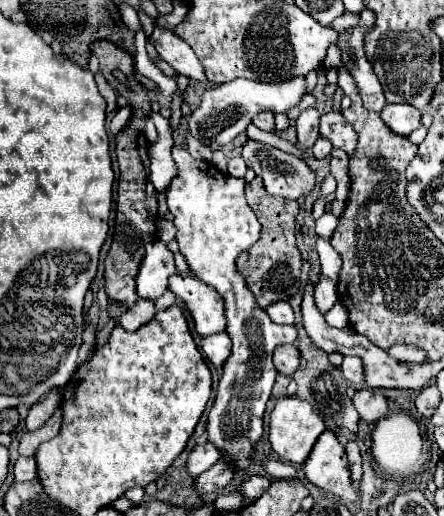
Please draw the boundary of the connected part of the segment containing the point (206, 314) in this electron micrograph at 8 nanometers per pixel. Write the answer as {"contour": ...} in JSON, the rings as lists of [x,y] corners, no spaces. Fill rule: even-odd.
{"contour":[[[174,275],[170,277],[170,291],[184,299],[202,337],[226,331],[224,299],[210,285],[186,275]]]}

